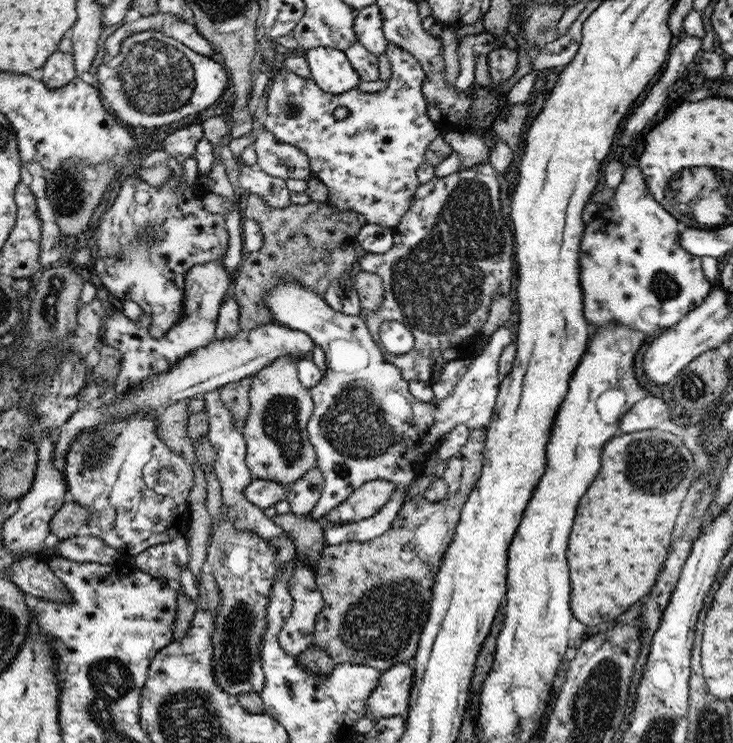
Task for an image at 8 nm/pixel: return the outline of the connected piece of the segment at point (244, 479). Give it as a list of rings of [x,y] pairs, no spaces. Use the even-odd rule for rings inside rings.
[[[222,388],[216,389],[204,393],[202,397],[204,399],[206,414],[209,418],[206,437],[208,438],[208,442],[210,442],[210,446],[214,446],[216,452],[218,452],[218,457],[214,460],[212,467],[221,486],[222,504],[226,508],[225,514],[227,518],[233,522],[232,525],[234,525],[237,530],[248,529],[256,532],[264,540],[287,536],[289,532],[286,532],[286,530],[278,526],[278,524],[274,524],[274,521],[266,516],[258,506],[248,502],[244,494],[244,489],[252,481],[251,472],[245,463],[246,440],[244,440],[242,431],[236,430],[231,412],[222,402],[221,392]]]

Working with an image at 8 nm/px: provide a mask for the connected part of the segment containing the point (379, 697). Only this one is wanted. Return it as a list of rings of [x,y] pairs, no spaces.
[[[412,661],[393,664],[381,672],[378,686],[367,700],[368,714],[374,720],[408,712],[413,672]]]

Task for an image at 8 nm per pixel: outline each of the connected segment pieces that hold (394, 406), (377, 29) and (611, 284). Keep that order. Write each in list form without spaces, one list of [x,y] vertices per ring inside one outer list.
[[[283,278],[283,282],[279,282],[279,286],[271,288],[265,294],[264,302],[266,302],[266,308],[270,310],[276,323],[307,333],[314,340],[314,343],[322,348],[325,354],[326,367],[328,367],[322,381],[310,390],[314,408],[309,416],[307,433],[317,457],[317,466],[322,471],[325,482],[322,496],[312,510],[313,518],[317,518],[323,511],[335,510],[340,502],[344,502],[346,498],[352,496],[354,491],[365,482],[384,479],[392,481],[397,488],[391,499],[374,516],[350,524],[330,523],[325,525],[323,527],[325,543],[337,545],[354,541],[366,542],[378,538],[390,530],[392,521],[402,504],[405,503],[408,488],[424,470],[432,455],[439,450],[445,436],[457,424],[467,424],[469,430],[486,428],[490,424],[499,393],[498,388],[502,380],[498,375],[498,363],[504,348],[515,342],[516,310],[514,310],[512,319],[492,333],[492,338],[488,341],[484,351],[472,357],[472,364],[456,384],[452,393],[444,401],[440,401],[438,405],[433,405],[432,401],[422,402],[418,400],[408,390],[408,383],[402,380],[400,370],[385,359],[379,344],[372,340],[370,330],[358,315],[350,316],[334,311],[328,306],[321,294],[308,290],[307,286],[303,286],[293,278]]]
[[[374,3],[356,11],[354,32],[358,42],[376,58],[386,52],[389,42],[383,31],[383,20],[379,6]]]
[[[624,167],[622,182],[615,188],[614,197],[608,203],[600,204],[593,220],[584,227],[583,237],[579,244],[578,264],[581,278],[582,303],[584,303],[584,319],[588,321],[591,327],[591,334],[596,329],[600,329],[600,327],[608,327],[612,321],[622,323],[622,325],[626,325],[630,329],[640,330],[646,336],[652,335],[655,330],[662,332],[662,329],[668,329],[678,324],[688,310],[705,299],[713,289],[714,283],[710,282],[703,273],[701,257],[694,256],[685,248],[682,248],[682,243],[679,239],[679,232],[681,231],[680,221],[675,216],[672,216],[661,204],[658,204],[651,192],[647,190],[647,184],[639,167]]]

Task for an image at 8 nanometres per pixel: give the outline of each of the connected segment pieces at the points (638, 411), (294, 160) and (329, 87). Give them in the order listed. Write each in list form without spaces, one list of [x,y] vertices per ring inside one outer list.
[[[648,395],[624,413],[619,422],[618,434],[656,429],[664,420],[668,420],[666,402],[656,395]]]
[[[261,132],[253,146],[257,154],[256,167],[266,174],[284,180],[314,178],[306,154],[293,144],[280,142],[271,132]]]
[[[319,46],[309,48],[305,59],[311,70],[311,79],[330,94],[342,94],[356,89],[361,80],[346,53],[337,48]]]

